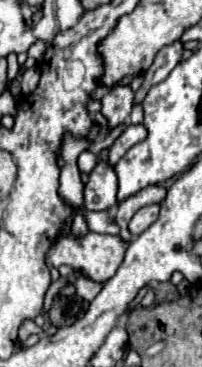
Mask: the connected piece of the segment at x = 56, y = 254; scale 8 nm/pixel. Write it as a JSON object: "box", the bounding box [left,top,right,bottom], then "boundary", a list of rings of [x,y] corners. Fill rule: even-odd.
{"box":[46,233,128,283],"boundary":[[[88,233],[84,239],[72,239],[72,237],[60,237],[50,247],[46,263],[60,267],[60,265],[71,265],[74,271],[82,271],[94,281],[106,283],[116,269],[120,267],[124,253],[128,249],[128,241],[124,241],[120,235],[100,235],[100,233]]]}

